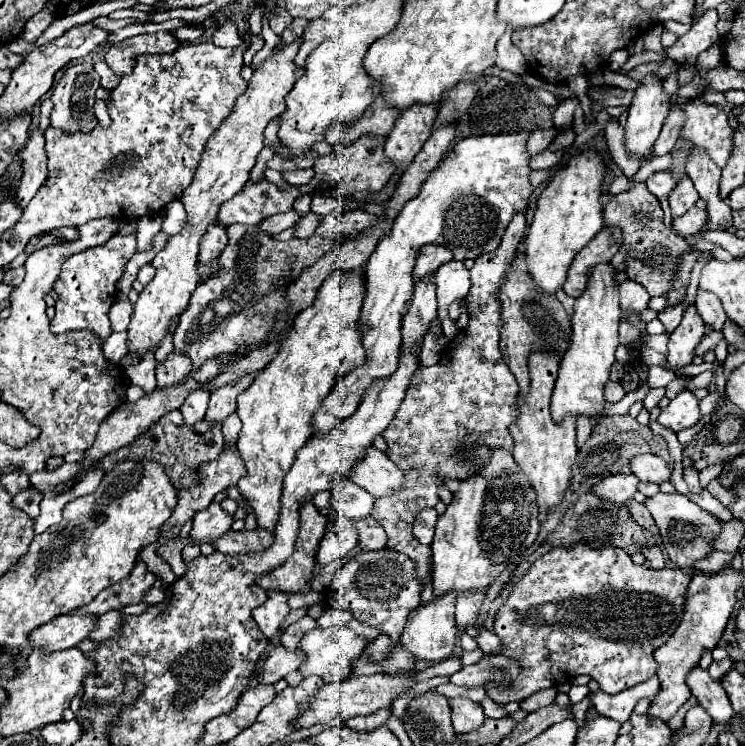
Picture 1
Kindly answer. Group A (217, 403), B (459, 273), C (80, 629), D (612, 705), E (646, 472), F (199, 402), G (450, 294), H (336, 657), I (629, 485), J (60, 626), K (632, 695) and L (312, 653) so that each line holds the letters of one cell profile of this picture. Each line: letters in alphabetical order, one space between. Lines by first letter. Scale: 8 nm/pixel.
A
B G
C J
D K
E
F
H L
I

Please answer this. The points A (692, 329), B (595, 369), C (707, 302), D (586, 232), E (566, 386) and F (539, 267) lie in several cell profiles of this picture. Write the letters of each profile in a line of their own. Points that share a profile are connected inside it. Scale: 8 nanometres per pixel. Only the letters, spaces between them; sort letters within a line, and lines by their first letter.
A
B E
C
D F

